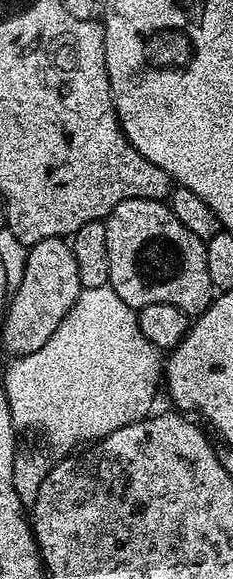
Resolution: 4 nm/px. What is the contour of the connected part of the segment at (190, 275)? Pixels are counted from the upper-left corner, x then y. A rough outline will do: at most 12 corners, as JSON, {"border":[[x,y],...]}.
{"border":[[162,200],[104,220],[108,285],[130,307],[210,305],[206,243]]}

